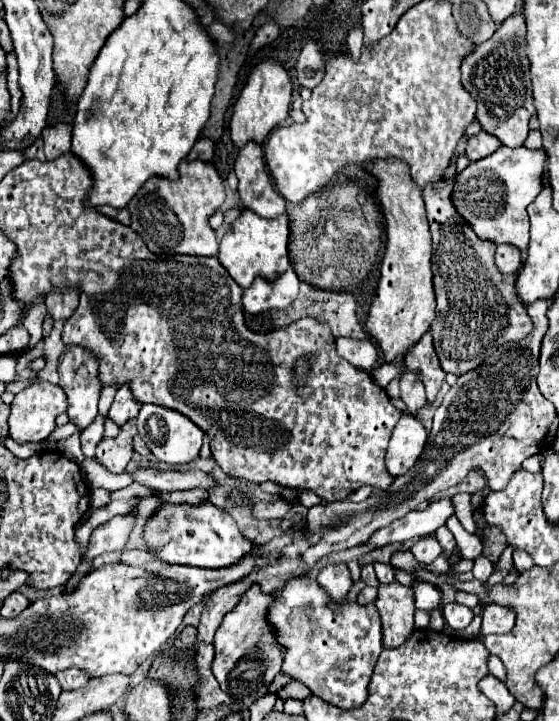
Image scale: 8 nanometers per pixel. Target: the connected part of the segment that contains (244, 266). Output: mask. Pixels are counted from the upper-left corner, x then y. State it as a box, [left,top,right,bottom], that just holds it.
[217,208,291,288]

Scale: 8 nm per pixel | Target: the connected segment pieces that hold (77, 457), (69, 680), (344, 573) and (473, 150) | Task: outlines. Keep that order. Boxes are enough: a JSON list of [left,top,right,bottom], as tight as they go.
[[57,433,85,464],[57,670,89,690],[317,564,353,600],[467,132,501,160]]

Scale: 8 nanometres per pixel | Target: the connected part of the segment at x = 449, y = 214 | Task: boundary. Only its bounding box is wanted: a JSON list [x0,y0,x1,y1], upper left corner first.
[423,180,533,376]

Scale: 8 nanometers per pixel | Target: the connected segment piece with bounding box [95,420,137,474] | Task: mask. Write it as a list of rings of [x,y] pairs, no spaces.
[[[129,420],[125,426],[121,426],[119,436],[103,438],[97,444],[97,460],[115,474],[125,472],[125,466],[133,456],[133,436],[137,436],[137,428],[135,420]]]

